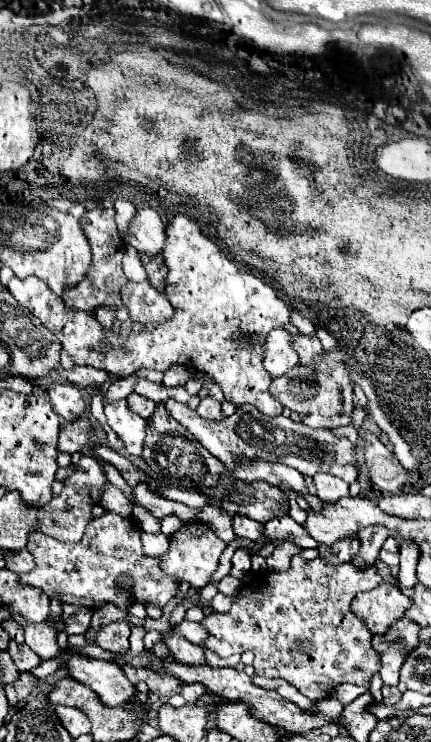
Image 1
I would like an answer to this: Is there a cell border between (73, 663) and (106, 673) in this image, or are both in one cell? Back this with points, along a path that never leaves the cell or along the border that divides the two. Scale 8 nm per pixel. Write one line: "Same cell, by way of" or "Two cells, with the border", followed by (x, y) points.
Same cell, by way of (92, 670)

